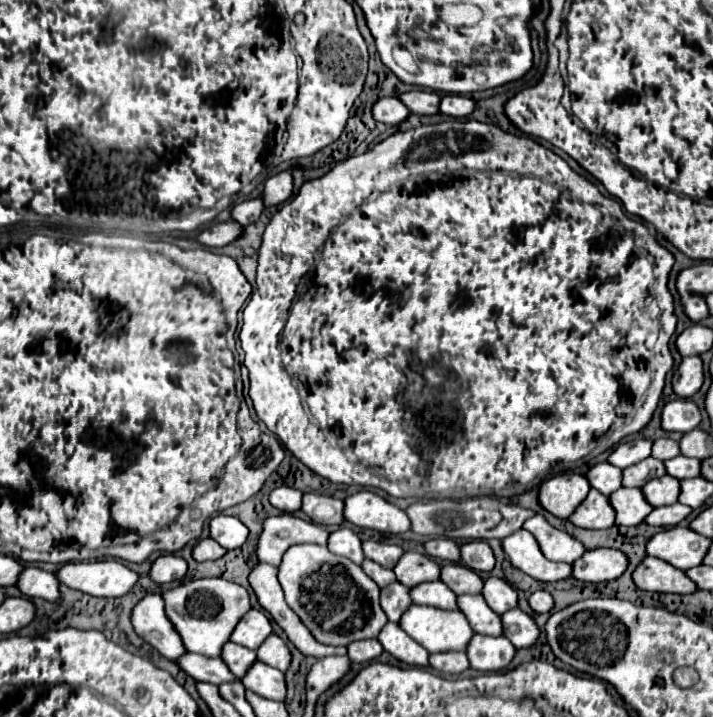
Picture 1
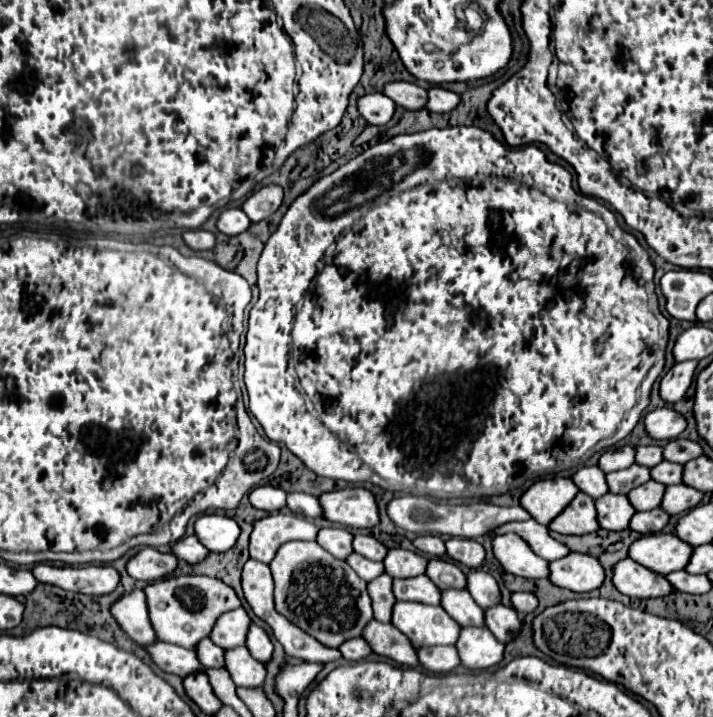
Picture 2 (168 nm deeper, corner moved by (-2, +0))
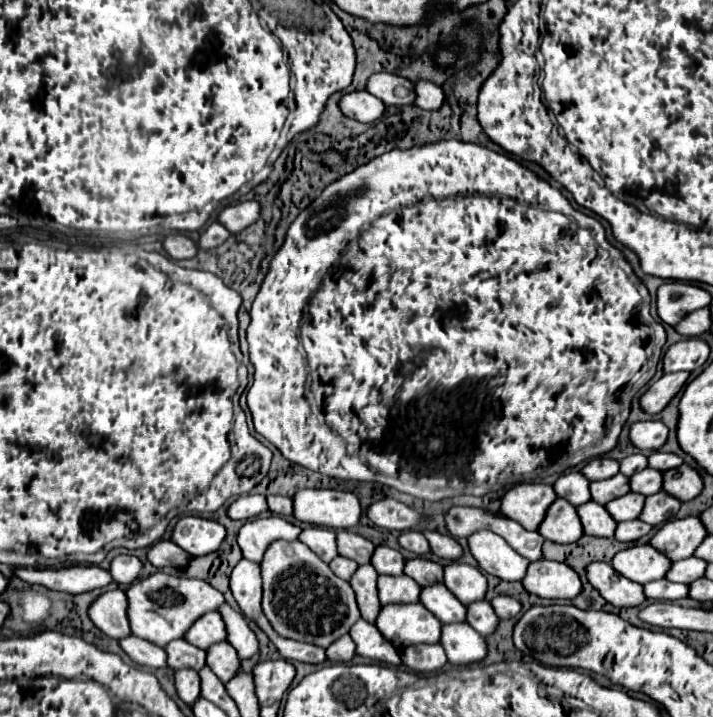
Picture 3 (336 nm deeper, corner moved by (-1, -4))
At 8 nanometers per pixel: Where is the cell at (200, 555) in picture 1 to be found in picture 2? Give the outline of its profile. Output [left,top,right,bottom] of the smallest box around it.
[172,536,210,564]

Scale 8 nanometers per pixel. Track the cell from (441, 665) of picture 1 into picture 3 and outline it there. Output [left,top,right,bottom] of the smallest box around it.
[401,644,447,672]

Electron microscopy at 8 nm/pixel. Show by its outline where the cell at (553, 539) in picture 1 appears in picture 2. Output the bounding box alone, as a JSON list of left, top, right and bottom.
[490,520,570,562]

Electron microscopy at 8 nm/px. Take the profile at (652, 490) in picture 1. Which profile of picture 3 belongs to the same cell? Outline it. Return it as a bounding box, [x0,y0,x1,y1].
[605,492,645,522]

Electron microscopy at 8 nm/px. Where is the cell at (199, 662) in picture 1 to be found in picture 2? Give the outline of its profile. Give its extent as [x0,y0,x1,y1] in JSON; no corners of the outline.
[144,640,204,678]

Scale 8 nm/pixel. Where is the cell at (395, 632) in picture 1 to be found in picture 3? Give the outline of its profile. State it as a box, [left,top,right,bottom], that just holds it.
[351,620,401,666]

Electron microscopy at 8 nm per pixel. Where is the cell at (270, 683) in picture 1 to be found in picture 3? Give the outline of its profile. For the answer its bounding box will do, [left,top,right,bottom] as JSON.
[207,642,241,682]

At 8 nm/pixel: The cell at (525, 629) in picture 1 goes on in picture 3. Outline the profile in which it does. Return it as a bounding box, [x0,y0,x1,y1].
[467,602,499,638]

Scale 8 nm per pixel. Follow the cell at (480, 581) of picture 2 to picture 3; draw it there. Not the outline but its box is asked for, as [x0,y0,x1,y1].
[443,562,487,606]

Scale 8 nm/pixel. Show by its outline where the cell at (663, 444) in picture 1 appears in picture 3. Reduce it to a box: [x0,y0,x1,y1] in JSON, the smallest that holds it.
[621,454,647,476]

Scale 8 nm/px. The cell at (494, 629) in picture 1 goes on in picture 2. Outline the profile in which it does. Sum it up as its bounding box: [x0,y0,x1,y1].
[440,590,484,626]

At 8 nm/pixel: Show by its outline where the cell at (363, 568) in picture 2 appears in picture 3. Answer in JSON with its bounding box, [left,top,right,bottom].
[329,556,359,580]

